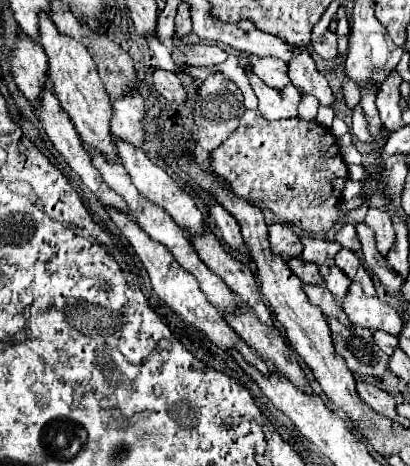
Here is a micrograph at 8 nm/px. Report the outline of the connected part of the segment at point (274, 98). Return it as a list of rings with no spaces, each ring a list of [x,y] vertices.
[[[248,72],[250,86],[258,98],[258,110],[268,120],[280,120],[280,118],[294,118],[298,116],[296,108],[300,104],[300,92],[288,84],[282,90],[266,86],[254,72]]]

